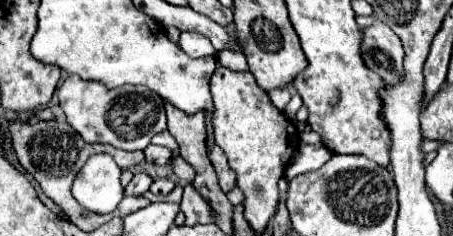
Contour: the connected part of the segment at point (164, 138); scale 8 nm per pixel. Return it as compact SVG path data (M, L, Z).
M165 130L159 134L156 134L156 136L152 138L152 144L167 147L171 151L178 149L177 142L174 140L174 138L172 138L168 130Z

